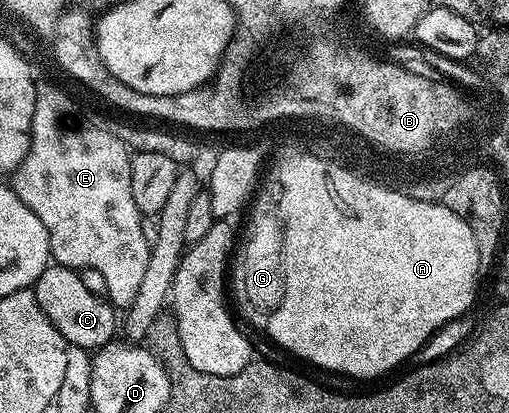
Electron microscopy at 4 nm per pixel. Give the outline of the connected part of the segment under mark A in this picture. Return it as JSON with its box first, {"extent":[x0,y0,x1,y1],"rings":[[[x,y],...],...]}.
{"extent":[270,156,479,380],"rings":[[[312,156],[310,159],[284,159],[283,186],[286,188],[286,205],[288,216],[287,254],[291,264],[295,266],[295,278],[289,276],[289,282],[295,284],[295,292],[299,296],[287,296],[282,311],[278,312],[271,323],[270,339],[283,348],[288,348],[295,356],[316,364],[319,368],[328,368],[331,372],[344,372],[347,376],[360,376],[367,380],[370,376],[383,376],[394,370],[398,364],[403,364],[438,328],[446,326],[450,320],[463,316],[471,308],[475,300],[475,287],[479,284],[479,251],[477,238],[473,238],[473,230],[469,222],[462,220],[453,210],[446,209],[429,201],[419,201],[407,197],[397,189],[372,187],[365,176],[331,160]]]}

